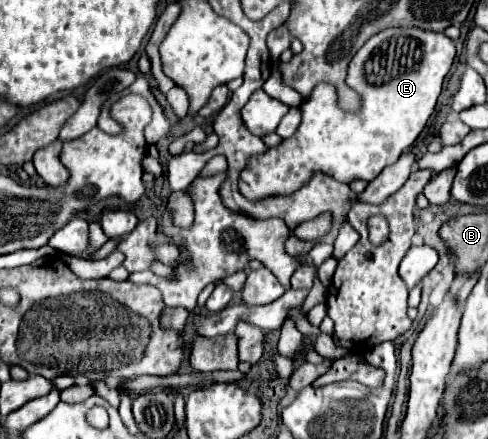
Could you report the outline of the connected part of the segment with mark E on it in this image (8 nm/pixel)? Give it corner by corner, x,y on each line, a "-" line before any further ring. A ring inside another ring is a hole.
390,27
376,33
348,65
346,85
354,89
362,101
358,113
340,109
336,89
328,83
320,83
312,91
312,97
300,105
302,123
296,135
252,159
240,175
240,191
252,201
292,193
304,185
314,171
324,171
346,185
356,179
376,179
386,165
398,161
424,129
434,113
454,57
456,47
444,33
416,27

